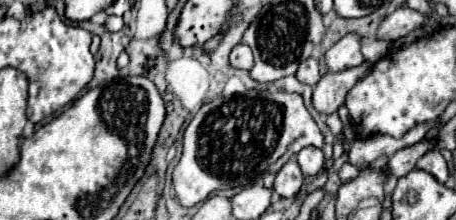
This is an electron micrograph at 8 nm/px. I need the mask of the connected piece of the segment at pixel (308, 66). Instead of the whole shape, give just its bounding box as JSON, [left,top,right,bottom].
[297,59,321,85]

